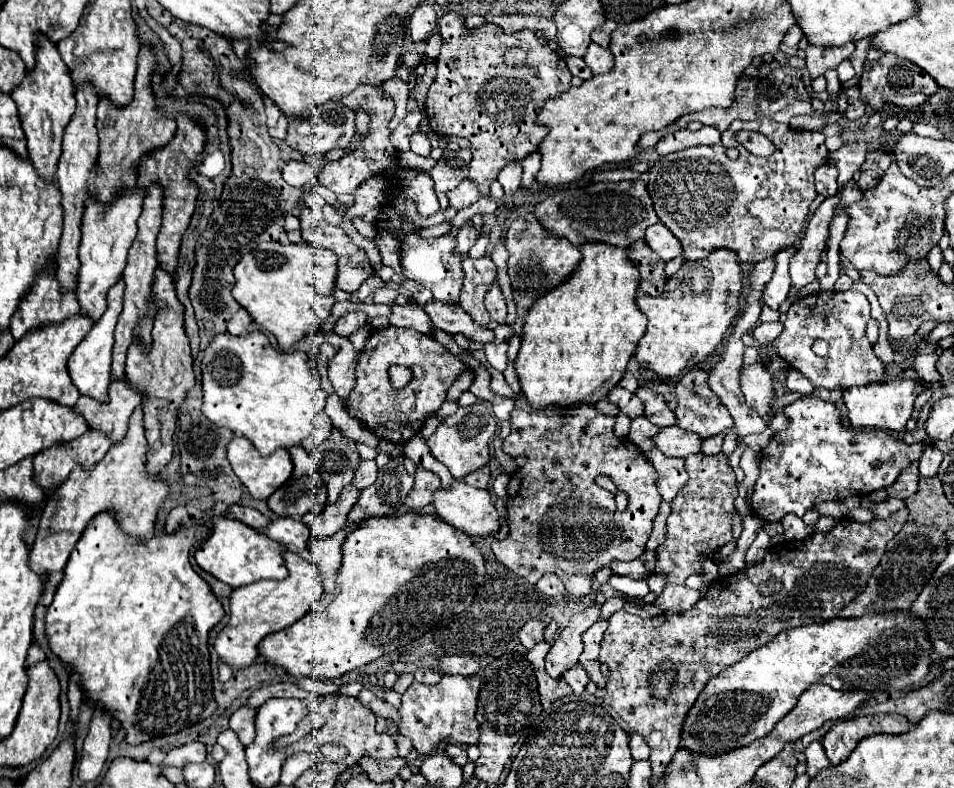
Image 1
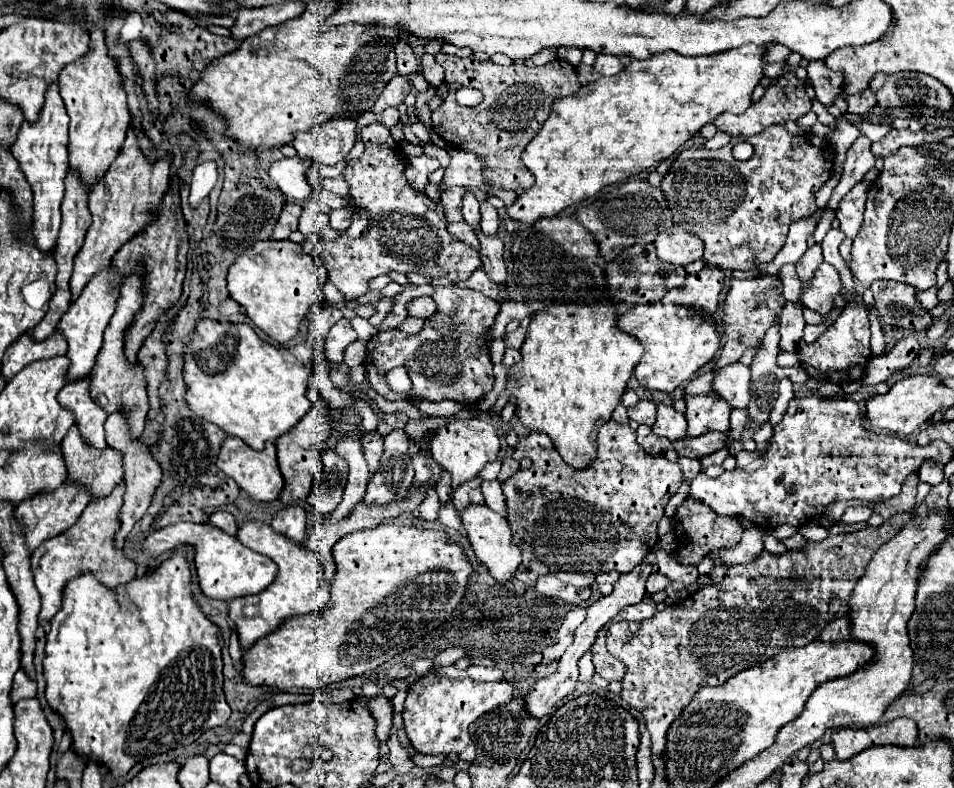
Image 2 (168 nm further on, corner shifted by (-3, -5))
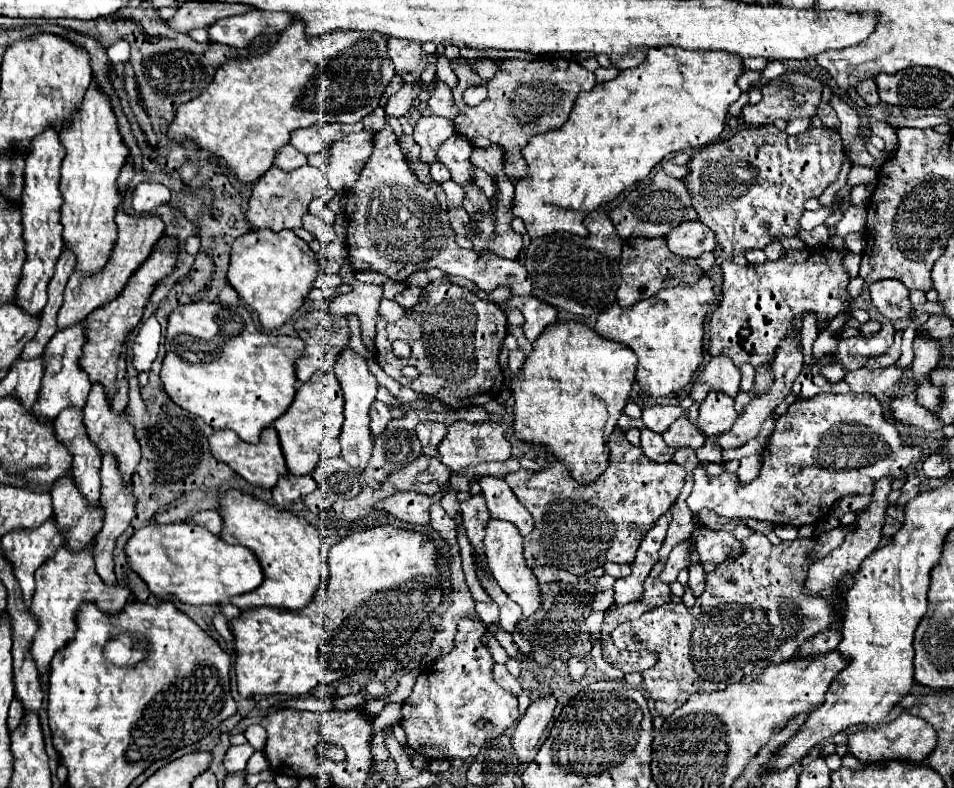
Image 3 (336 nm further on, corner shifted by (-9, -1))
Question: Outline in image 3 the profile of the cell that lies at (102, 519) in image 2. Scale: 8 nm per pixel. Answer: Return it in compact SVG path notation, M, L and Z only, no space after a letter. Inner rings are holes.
M92 544L78 554L68 552L62 546L52 560L42 564L36 570L36 592L32 598L32 612L34 612L40 628L38 628L34 642L32 642L32 648L30 648L40 676L48 676L50 660L54 658L54 654L58 650L62 650L68 642L74 640L76 614L84 602L92 602L92 604L96 604L96 608L100 608L100 612L114 616L116 612L122 612L128 596L130 596L128 586L106 586L98 578L98 574L94 572Z

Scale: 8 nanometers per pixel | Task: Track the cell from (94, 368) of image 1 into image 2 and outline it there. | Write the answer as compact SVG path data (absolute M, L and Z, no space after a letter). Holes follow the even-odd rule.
M90 376L82 380L68 382L62 392L58 392L58 402L76 414L76 424L80 426L82 436L96 448L106 448L106 436L104 436L104 422L108 418L98 404L94 404L94 398L90 396Z

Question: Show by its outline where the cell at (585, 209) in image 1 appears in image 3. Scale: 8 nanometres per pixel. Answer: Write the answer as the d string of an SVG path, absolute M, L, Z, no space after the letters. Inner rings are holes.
M660 170L652 178L650 188L646 186L646 190L644 190L640 186L636 190L632 190L624 198L624 202L610 212L610 218L612 218L614 226L616 226L616 230L620 232L620 238L624 236L624 240L630 240L630 238L638 238L638 236L644 236L644 238L666 236L672 228L680 226L682 222L696 220L698 216L696 216L696 210L692 208L690 192L688 192L684 180L672 178L664 170Z

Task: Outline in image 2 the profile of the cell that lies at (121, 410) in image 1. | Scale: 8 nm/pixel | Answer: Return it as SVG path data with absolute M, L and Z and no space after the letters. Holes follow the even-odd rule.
M74 424L62 440L68 476L90 486L92 498L106 496L122 480L122 452L106 446L104 450L88 444Z

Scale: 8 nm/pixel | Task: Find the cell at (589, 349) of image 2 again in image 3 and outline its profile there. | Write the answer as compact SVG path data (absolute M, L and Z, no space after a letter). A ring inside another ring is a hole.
M580 322L552 324L534 342L532 354L526 358L524 370L512 382L514 404L514 436L520 442L544 446L546 452L554 454L570 472L578 484L598 480L608 466L608 436L616 428L622 408L628 404L630 388L634 382L638 358L628 346L600 338L592 328Z

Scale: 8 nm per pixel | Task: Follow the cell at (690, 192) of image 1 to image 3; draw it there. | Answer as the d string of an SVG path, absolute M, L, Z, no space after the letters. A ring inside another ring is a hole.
M770 124L764 128L742 128L728 140L700 148L688 164L690 174L684 178L684 182L692 194L692 206L696 208L698 218L716 232L722 252L736 256L754 248L762 250L768 242L776 242L778 234L794 236L800 228L804 202L808 198L818 198L832 182L838 180L842 160L844 152L838 130L822 126L788 136L784 130Z

